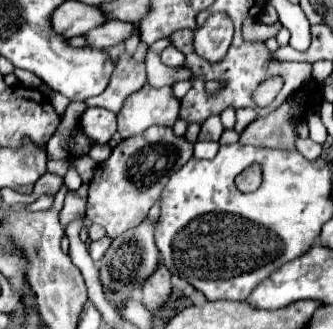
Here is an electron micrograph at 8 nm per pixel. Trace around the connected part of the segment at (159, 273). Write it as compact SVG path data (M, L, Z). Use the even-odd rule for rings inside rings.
M159 264L157 270L143 282L143 304L147 306L149 312L159 310L161 302L169 298L169 292L171 292L169 278L171 278L171 272L163 264Z

